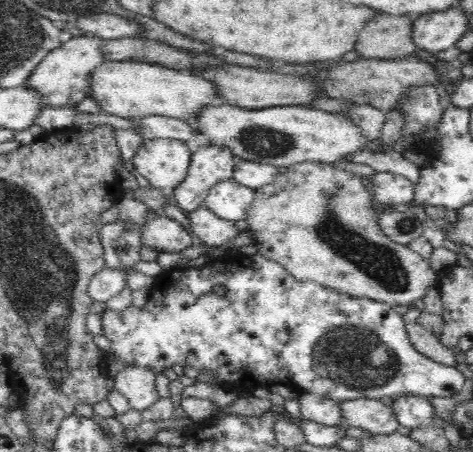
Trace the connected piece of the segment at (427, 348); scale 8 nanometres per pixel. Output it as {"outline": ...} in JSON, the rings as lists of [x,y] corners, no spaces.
{"outline":[[[404,322],[411,344],[428,358],[446,364],[456,366],[455,356],[451,349],[448,349],[438,340],[434,334],[427,330],[422,324],[415,322]]]}

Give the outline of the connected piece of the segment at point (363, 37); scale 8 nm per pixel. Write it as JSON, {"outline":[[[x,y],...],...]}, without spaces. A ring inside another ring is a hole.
{"outline":[[[374,16],[356,42],[356,52],[364,59],[394,60],[413,54],[411,24],[406,16]]]}

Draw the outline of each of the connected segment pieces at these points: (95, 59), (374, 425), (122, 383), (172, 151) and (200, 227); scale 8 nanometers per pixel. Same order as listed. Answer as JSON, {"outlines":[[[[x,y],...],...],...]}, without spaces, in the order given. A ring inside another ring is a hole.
{"outlines":[[[[78,36],[72,37],[54,50],[50,50],[28,76],[24,84],[27,92],[32,92],[38,96],[38,105],[52,109],[72,108],[82,100],[87,99],[86,74],[90,74],[90,70],[103,61],[102,55],[98,51],[100,42],[99,38],[91,39]]],[[[376,399],[338,402],[348,419],[347,424],[362,428],[372,435],[389,435],[398,432],[400,421],[391,406]]],[[[125,368],[112,380],[115,389],[127,398],[131,408],[141,412],[160,400],[156,390],[156,375],[148,369]]],[[[142,139],[130,163],[152,188],[161,190],[175,188],[186,178],[190,158],[190,150],[183,141]]],[[[205,206],[186,214],[190,220],[190,232],[198,242],[220,247],[239,236],[239,228],[234,222],[218,218]]]]}

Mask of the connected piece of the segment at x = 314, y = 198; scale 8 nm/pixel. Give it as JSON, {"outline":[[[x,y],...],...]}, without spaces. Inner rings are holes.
{"outline":[[[305,162],[300,165],[287,167],[287,173],[282,173],[276,182],[272,185],[263,186],[255,189],[254,206],[248,210],[247,222],[250,225],[249,231],[256,236],[257,252],[266,258],[273,258],[276,262],[282,264],[296,279],[321,283],[322,285],[331,285],[336,290],[346,291],[352,295],[374,299],[378,302],[386,303],[388,306],[412,306],[414,302],[422,300],[428,296],[430,286],[437,281],[437,274],[432,271],[429,262],[422,256],[416,254],[407,245],[395,244],[392,240],[381,232],[377,226],[376,210],[371,207],[370,194],[366,193],[366,185],[362,177],[353,173],[333,167],[331,163],[313,163]]]}

